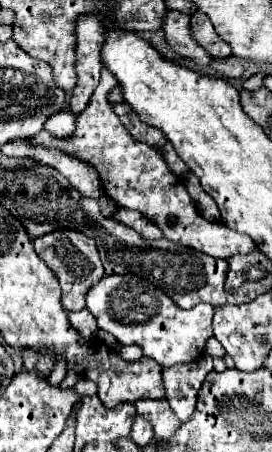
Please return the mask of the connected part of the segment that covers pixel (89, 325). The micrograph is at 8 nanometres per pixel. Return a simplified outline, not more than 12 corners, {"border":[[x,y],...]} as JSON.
{"border":[[88,309],[68,313],[82,337],[96,335],[98,325]]}

